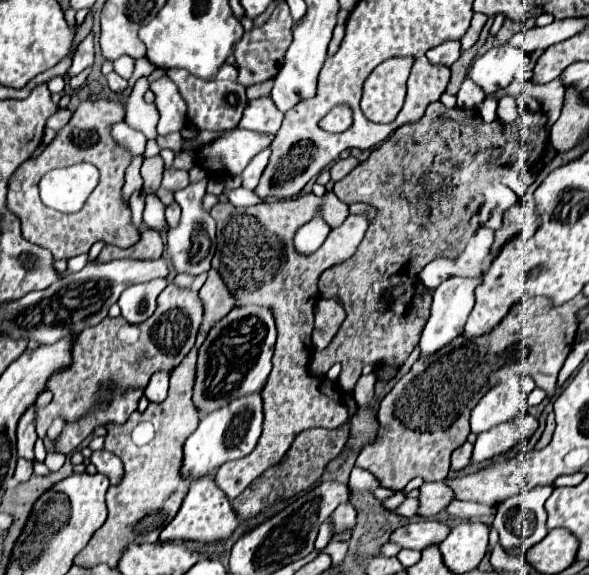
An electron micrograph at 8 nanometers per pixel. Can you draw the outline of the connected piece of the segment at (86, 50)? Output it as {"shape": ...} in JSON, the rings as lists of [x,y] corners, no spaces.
{"shape":[[[87,35],[87,37],[79,43],[79,47],[77,47],[77,53],[75,53],[73,63],[71,63],[69,71],[67,71],[67,77],[79,75],[79,73],[81,73],[83,69],[87,69],[91,63],[93,63],[93,35]]]}

